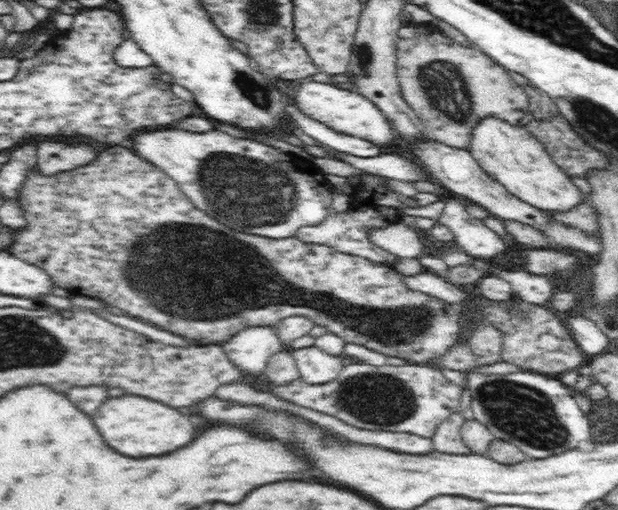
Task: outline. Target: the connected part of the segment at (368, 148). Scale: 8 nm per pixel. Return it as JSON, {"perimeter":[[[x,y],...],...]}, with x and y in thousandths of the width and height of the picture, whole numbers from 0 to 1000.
{"perimeter":[[[474,208],[474,216],[466,220],[466,227],[497,267],[503,267],[518,282],[534,286],[549,298],[587,308],[610,306],[620,298],[618,288],[608,286],[599,275],[545,259],[519,239],[490,225],[479,208]]]}

